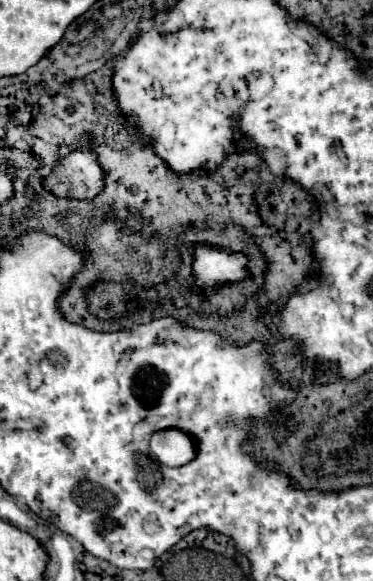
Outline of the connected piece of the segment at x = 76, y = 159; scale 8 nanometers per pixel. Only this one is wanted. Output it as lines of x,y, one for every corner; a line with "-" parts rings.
71,152
47,182
49,190
67,198
93,198
103,186
103,170
91,152

